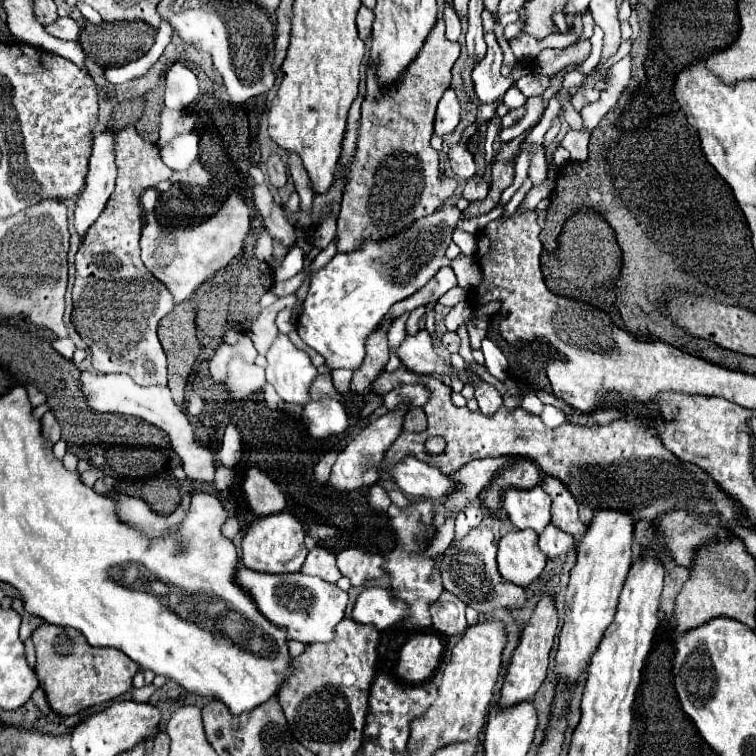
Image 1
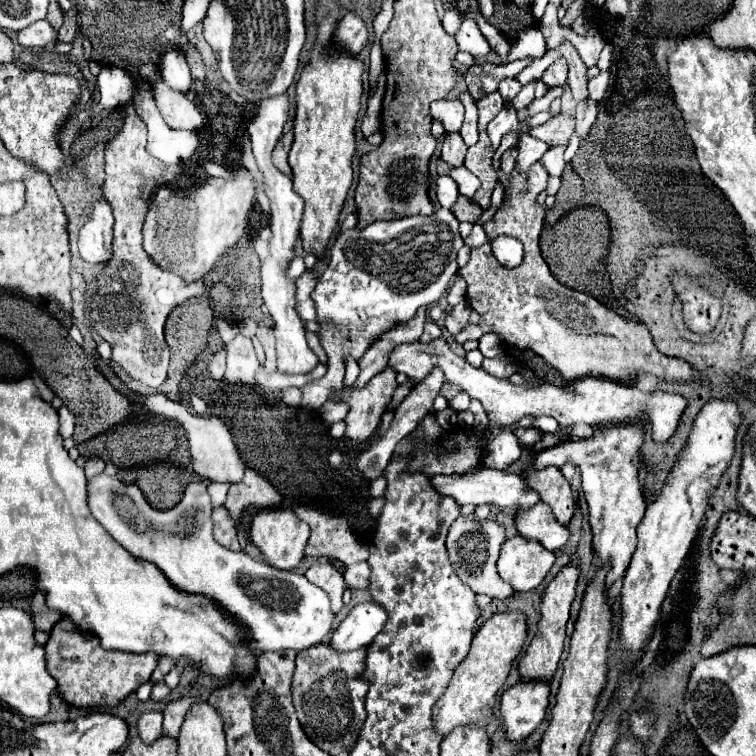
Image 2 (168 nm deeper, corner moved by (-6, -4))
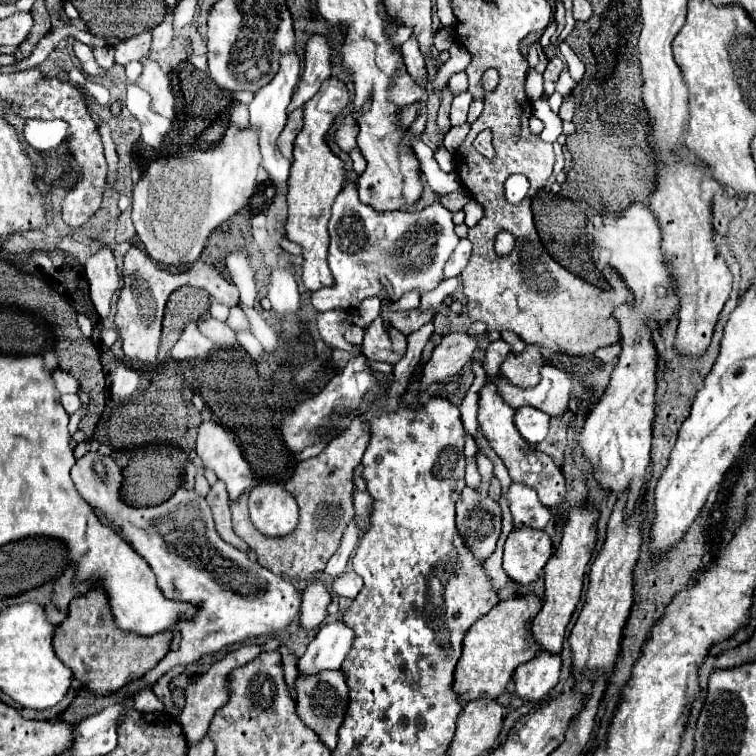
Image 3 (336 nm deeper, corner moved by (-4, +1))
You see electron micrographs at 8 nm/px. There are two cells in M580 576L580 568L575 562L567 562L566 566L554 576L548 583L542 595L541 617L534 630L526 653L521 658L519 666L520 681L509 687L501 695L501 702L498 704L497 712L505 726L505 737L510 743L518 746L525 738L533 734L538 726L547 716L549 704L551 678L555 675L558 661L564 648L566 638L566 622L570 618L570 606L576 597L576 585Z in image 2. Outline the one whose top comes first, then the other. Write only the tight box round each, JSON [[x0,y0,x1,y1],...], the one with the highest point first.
[[519,562,580,682],[497,679,551,746]]

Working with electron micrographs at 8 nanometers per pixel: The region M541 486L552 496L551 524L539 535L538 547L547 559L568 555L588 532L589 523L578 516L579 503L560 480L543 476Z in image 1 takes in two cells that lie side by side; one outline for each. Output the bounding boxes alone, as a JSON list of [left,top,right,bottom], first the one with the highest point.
[[541,476,589,542],[538,523,575,559]]

